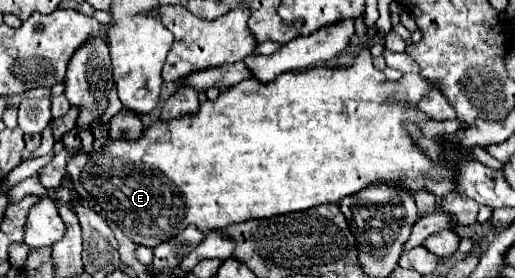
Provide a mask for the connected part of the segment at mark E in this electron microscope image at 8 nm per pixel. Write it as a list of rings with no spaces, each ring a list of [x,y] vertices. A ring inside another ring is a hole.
[[[363,48],[357,54],[355,62],[349,68],[337,70],[337,68],[319,68],[319,66],[313,66],[313,68],[305,68],[305,70],[299,70],[299,72],[279,74],[269,84],[261,84],[259,80],[249,78],[249,80],[243,80],[243,82],[231,86],[229,90],[223,90],[217,100],[205,100],[195,114],[185,114],[185,116],[173,118],[173,120],[153,120],[143,130],[143,134],[137,140],[129,140],[129,138],[113,140],[109,136],[107,138],[107,144],[101,150],[93,152],[91,158],[89,158],[89,162],[87,162],[87,166],[83,168],[83,172],[81,172],[81,186],[107,212],[107,220],[113,222],[117,228],[121,228],[127,238],[131,238],[135,244],[151,246],[151,248],[155,248],[157,244],[167,242],[169,238],[177,236],[189,224],[197,226],[201,232],[207,232],[207,230],[221,230],[221,228],[227,228],[229,224],[237,224],[237,222],[245,222],[245,220],[253,220],[253,218],[271,218],[271,216],[277,216],[277,214],[301,212],[301,210],[307,210],[307,208],[313,208],[313,206],[319,206],[319,204],[339,202],[343,196],[355,194],[357,190],[361,190],[361,188],[365,188],[365,186],[369,186],[373,182],[383,182],[383,180],[389,180],[391,186],[393,186],[393,180],[395,180],[397,186],[409,188],[411,194],[415,194],[417,190],[425,188],[425,190],[433,192],[437,198],[441,198],[441,196],[445,196],[445,194],[449,194],[449,192],[455,190],[451,164],[445,164],[445,162],[443,164],[433,164],[429,158],[425,158],[423,154],[419,154],[419,150],[413,144],[413,140],[409,138],[409,134],[401,128],[401,122],[411,120],[411,122],[419,124],[421,130],[425,132],[425,136],[429,136],[429,138],[445,136],[445,134],[457,132],[461,128],[461,122],[457,122],[457,120],[449,120],[449,122],[441,122],[439,124],[439,122],[433,122],[425,114],[421,114],[421,112],[415,110],[415,104],[429,92],[431,86],[433,84],[427,78],[423,78],[421,74],[405,74],[405,78],[401,78],[401,80],[389,82],[385,78],[385,74],[373,66],[373,60],[371,60],[371,54],[369,54],[367,48]],[[405,102],[409,102],[411,108],[405,108],[403,106]]]

